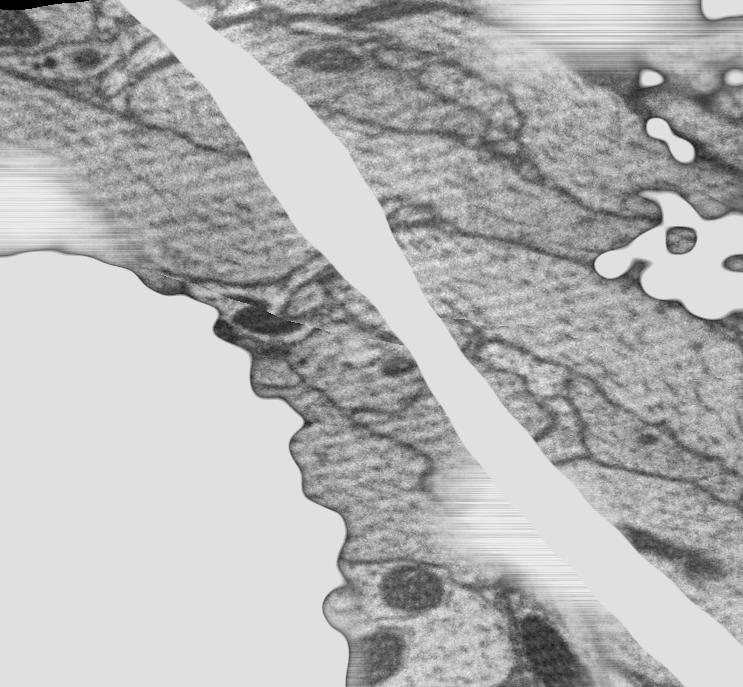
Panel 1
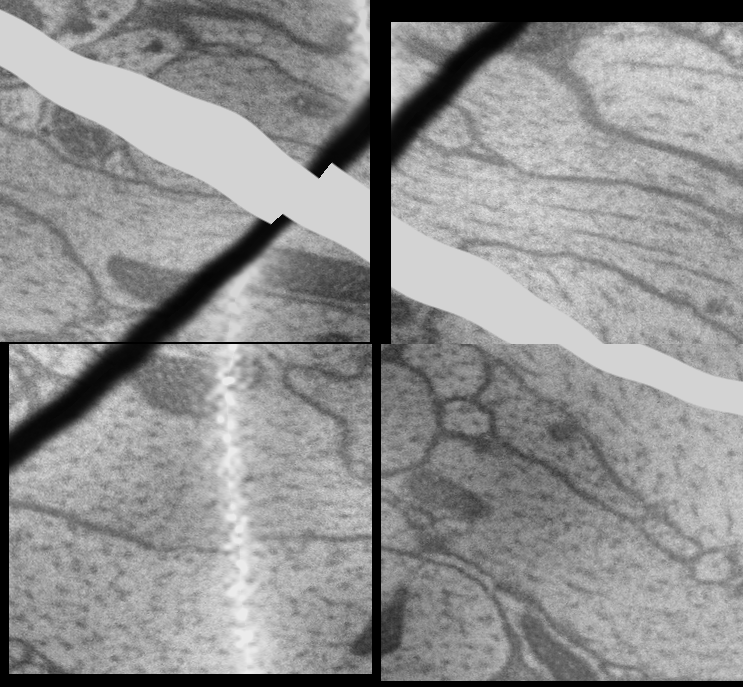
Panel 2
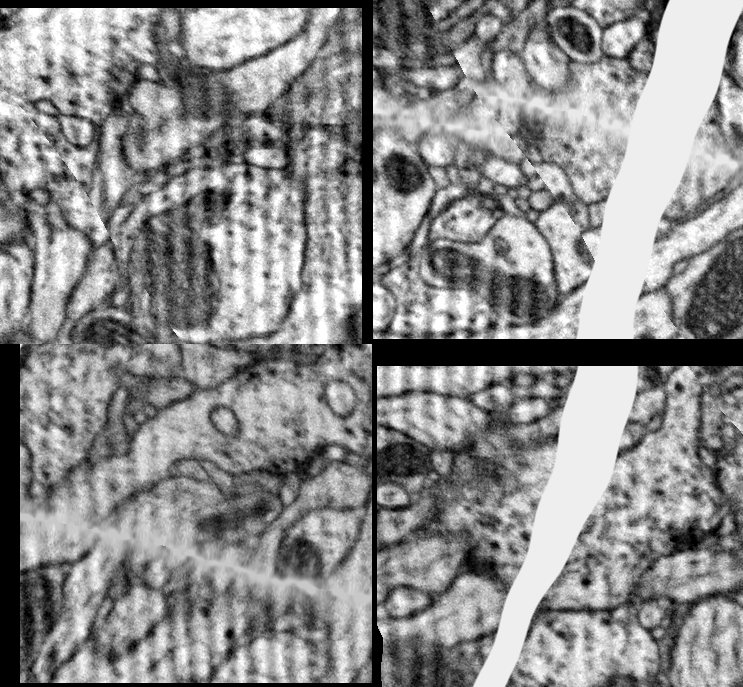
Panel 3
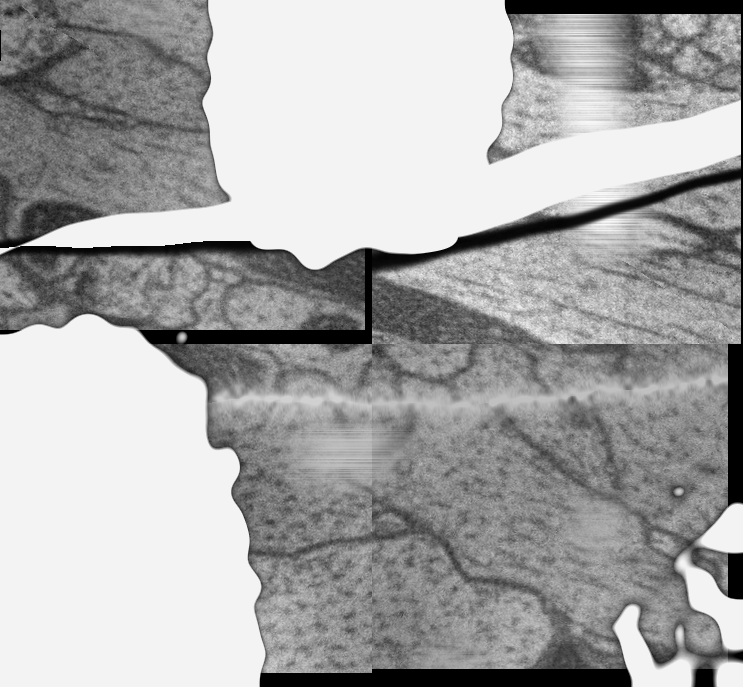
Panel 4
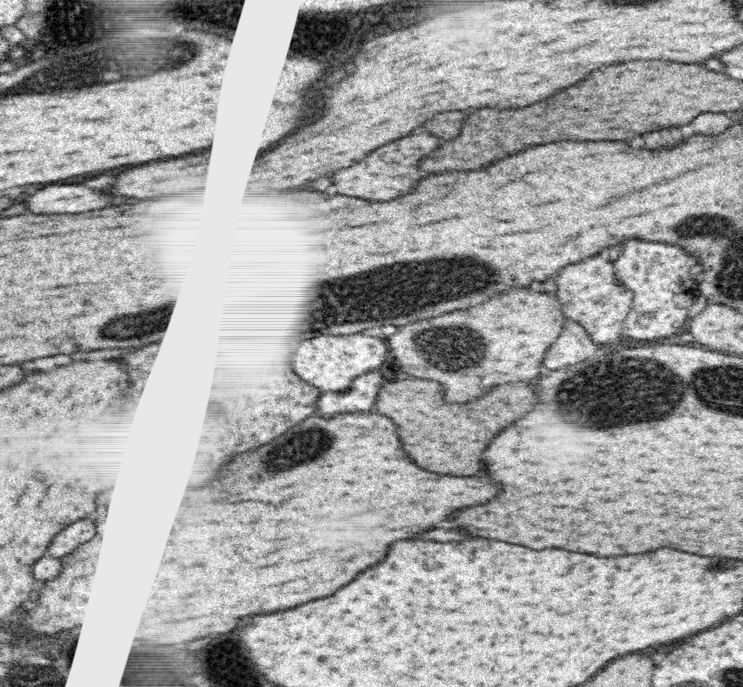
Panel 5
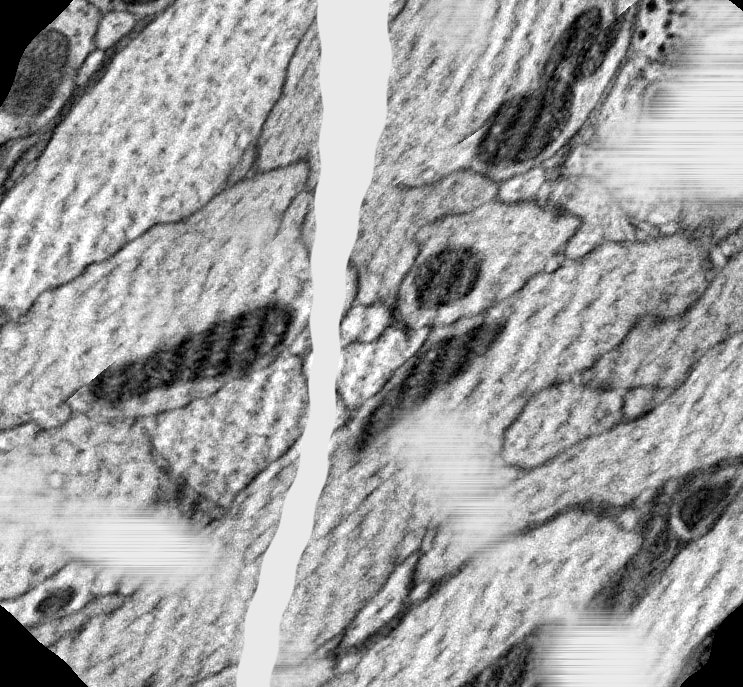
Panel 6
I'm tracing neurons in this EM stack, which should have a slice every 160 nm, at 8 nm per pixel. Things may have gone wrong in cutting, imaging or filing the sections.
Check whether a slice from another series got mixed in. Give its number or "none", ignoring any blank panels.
3

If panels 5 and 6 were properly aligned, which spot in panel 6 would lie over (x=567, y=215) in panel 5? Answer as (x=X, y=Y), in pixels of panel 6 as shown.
(x=625, y=280)

